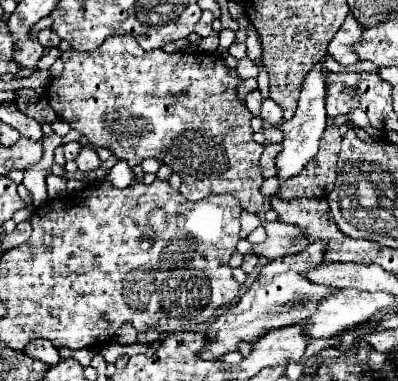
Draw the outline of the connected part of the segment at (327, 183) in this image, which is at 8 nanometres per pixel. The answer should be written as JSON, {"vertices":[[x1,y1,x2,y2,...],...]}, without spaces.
{"vertices":[[329,127,324,131,319,151,315,155,315,161,305,165,305,171,301,175,295,175,293,179,287,179,281,183,279,195,283,199,295,199,295,197,327,197,337,179,337,157,341,149,341,135,335,127]]}

